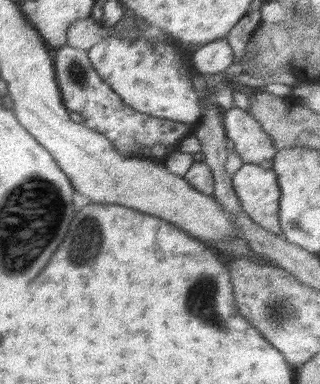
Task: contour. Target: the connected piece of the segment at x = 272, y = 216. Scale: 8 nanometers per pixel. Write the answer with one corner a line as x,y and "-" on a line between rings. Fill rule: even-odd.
243,163
232,174
232,185
245,214
261,228
281,235
278,213
281,195
274,170

